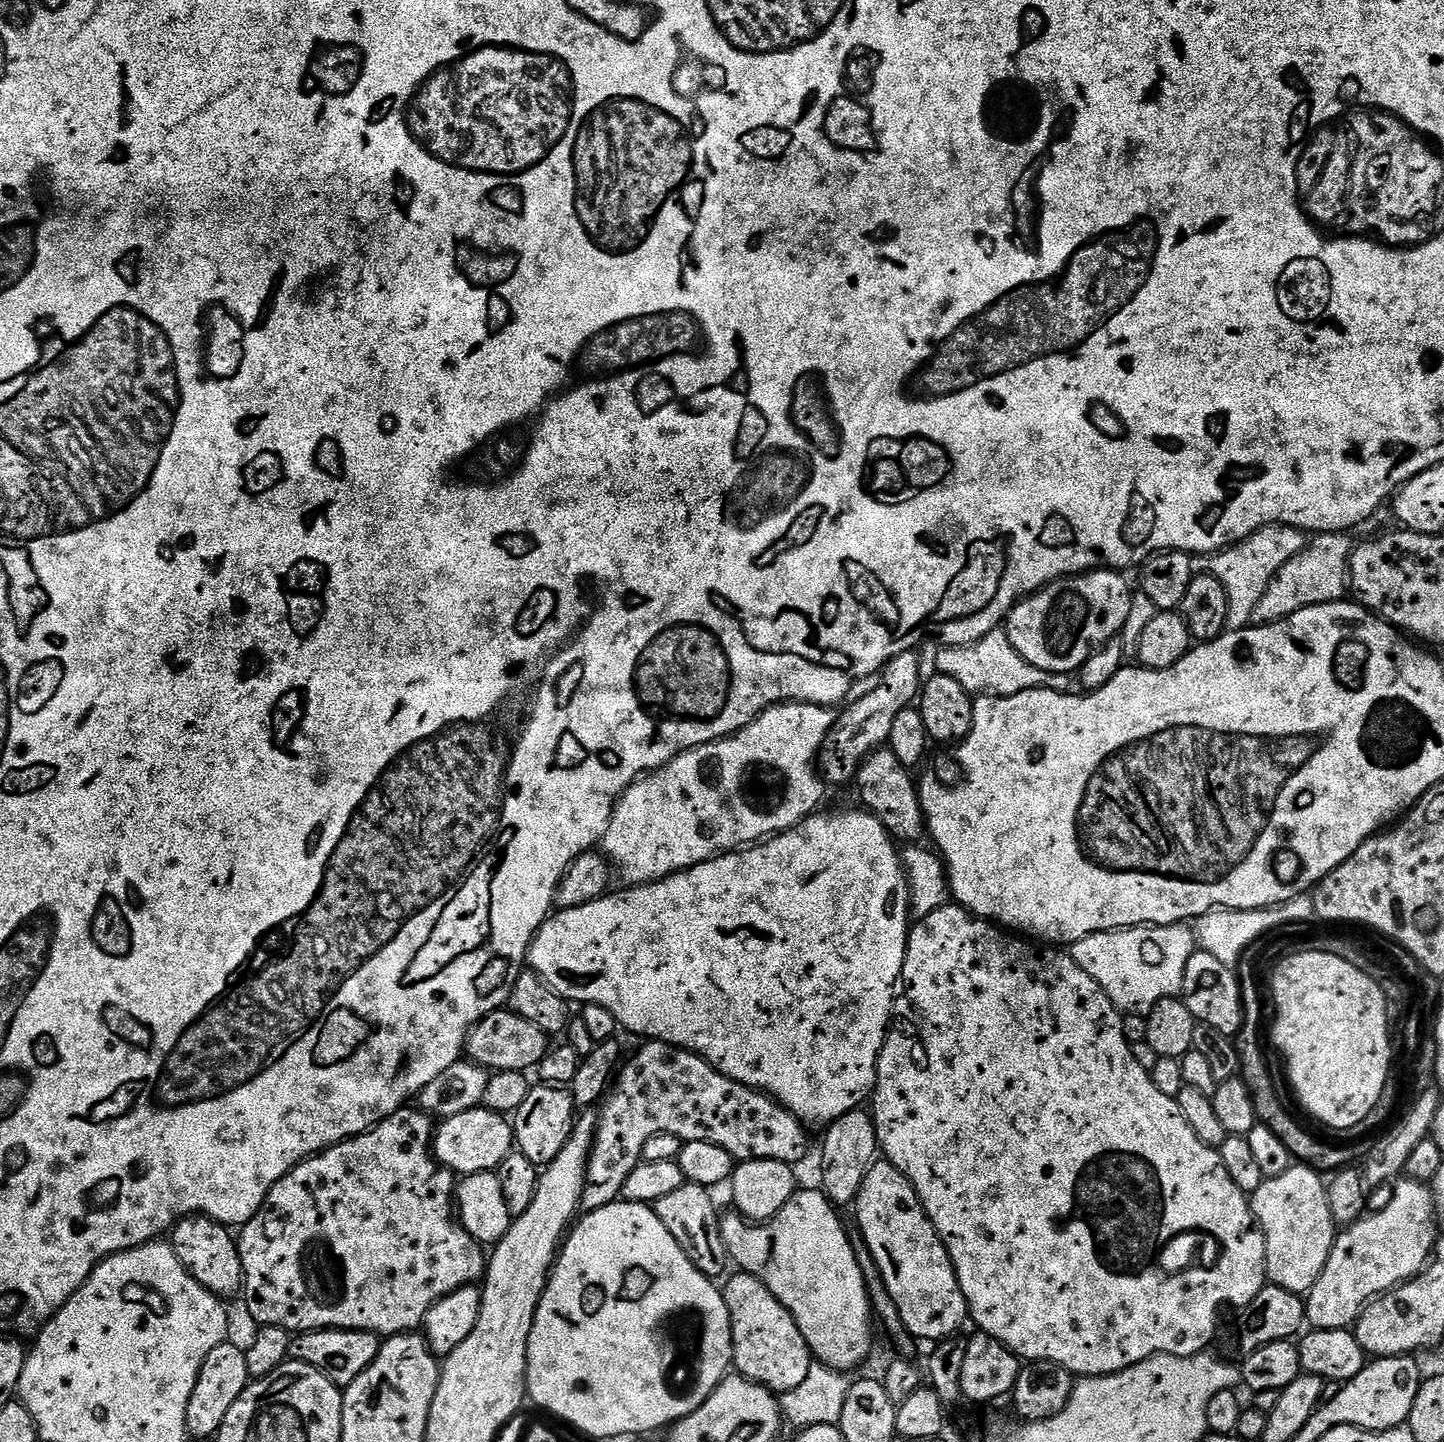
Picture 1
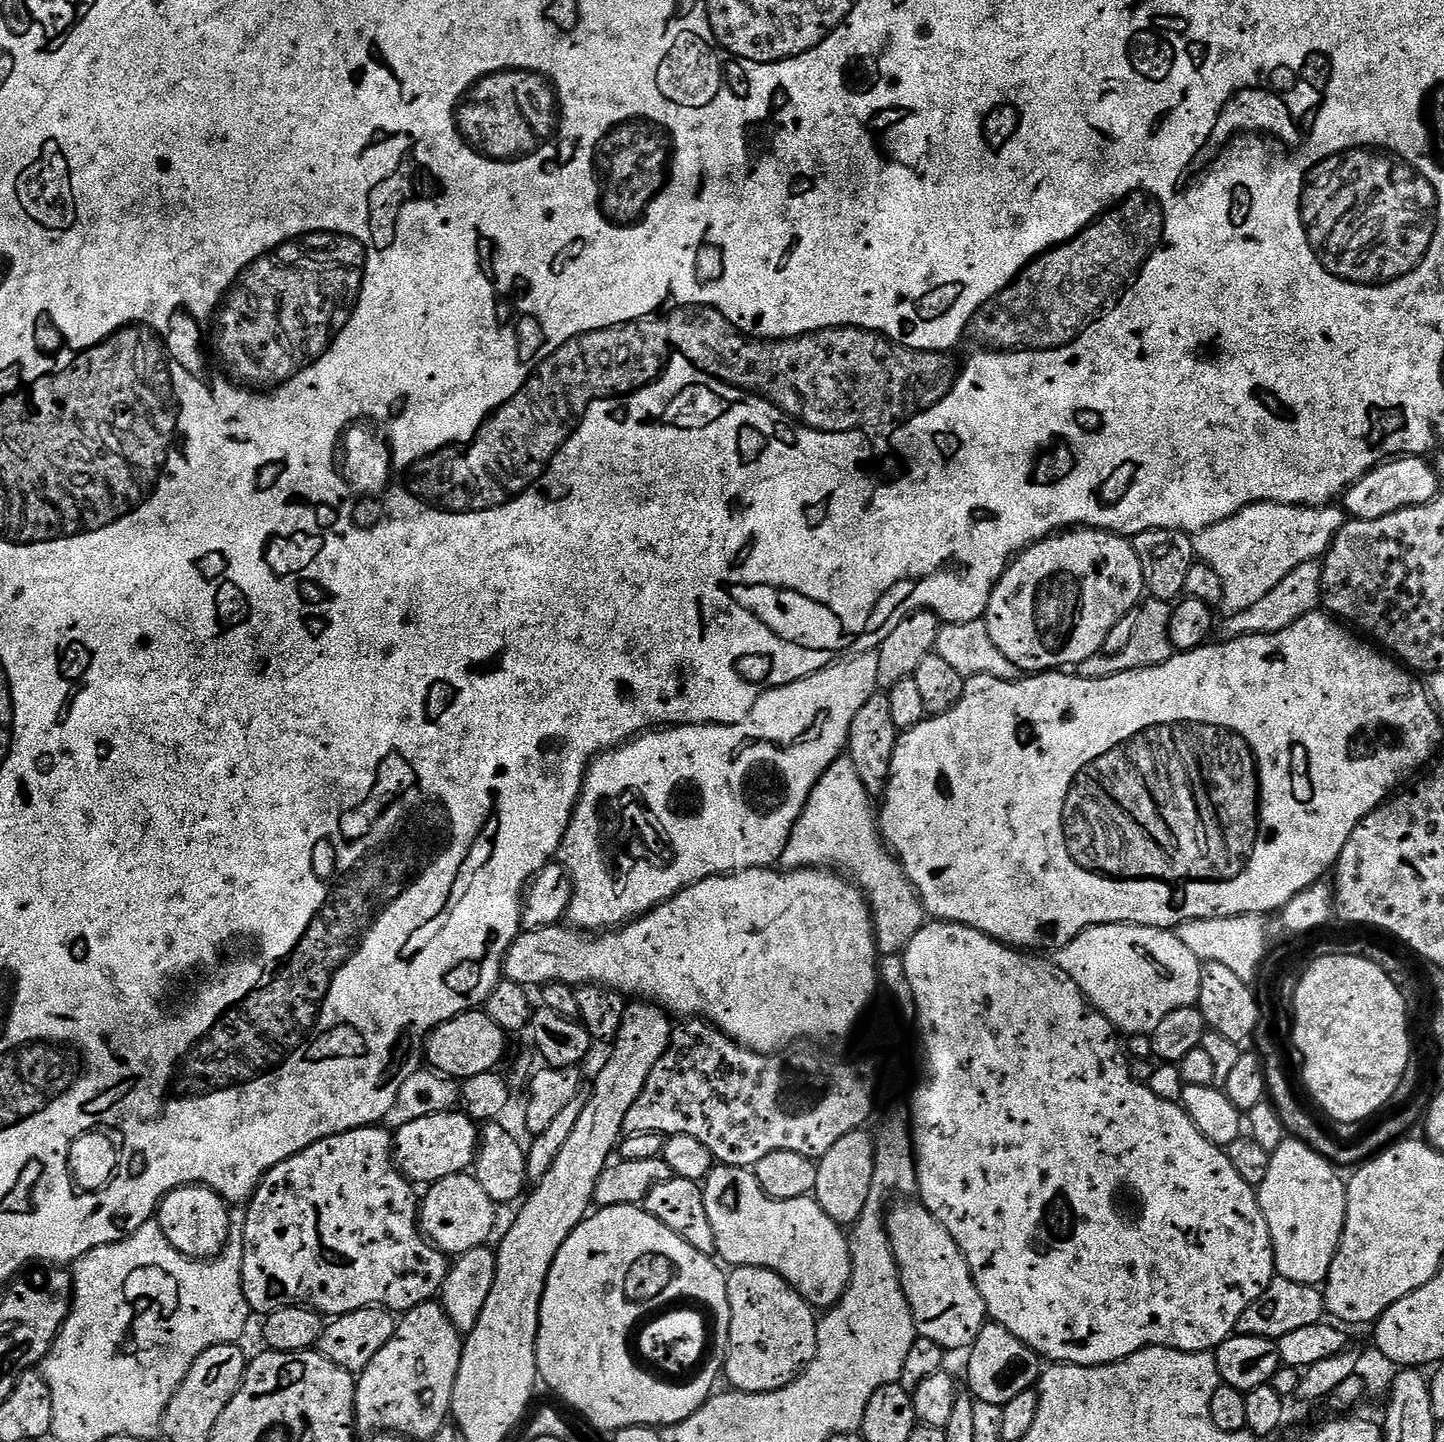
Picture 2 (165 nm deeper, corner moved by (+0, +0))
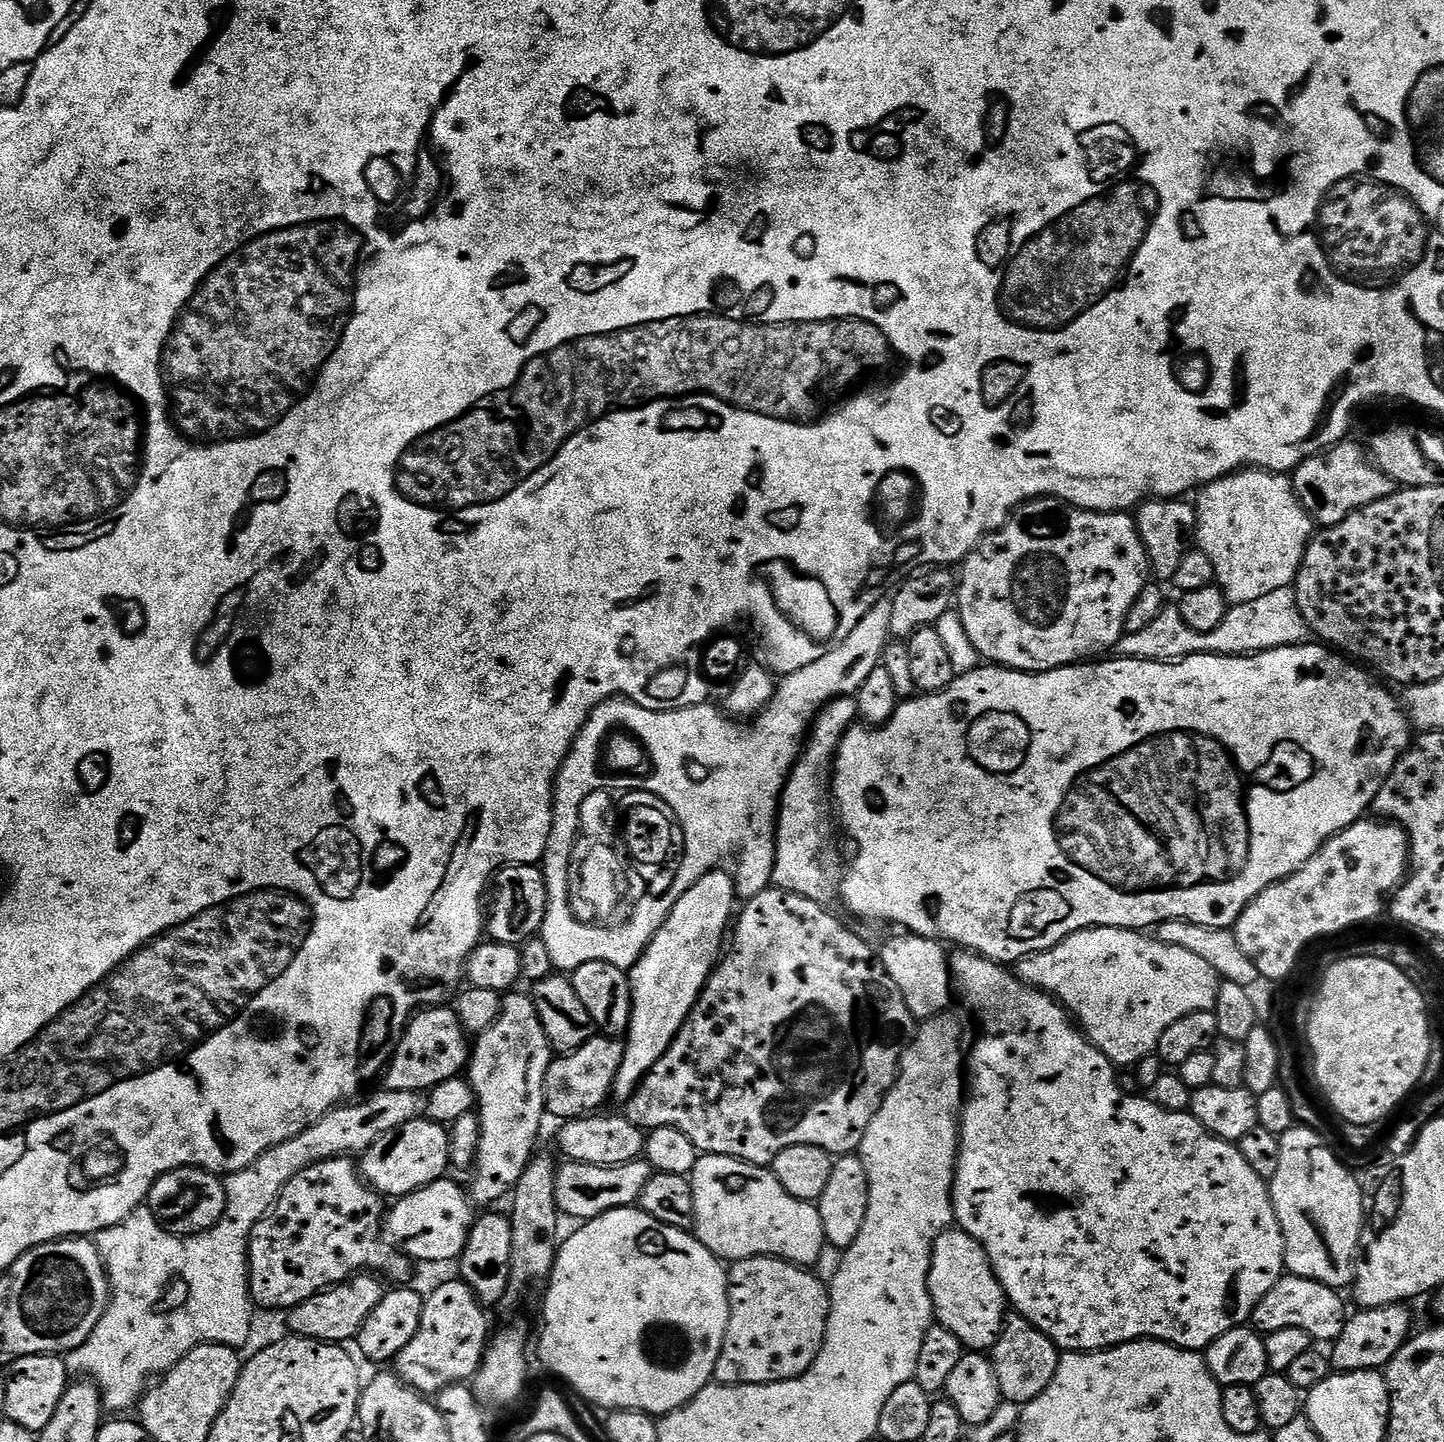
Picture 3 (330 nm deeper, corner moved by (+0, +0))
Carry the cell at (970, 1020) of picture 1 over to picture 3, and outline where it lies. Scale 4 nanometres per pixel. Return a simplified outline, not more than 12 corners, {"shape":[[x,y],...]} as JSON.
{"shape":[[956,950],[952,1183],[1064,1352],[1206,1350],[1285,1275],[1269,1185]]}

